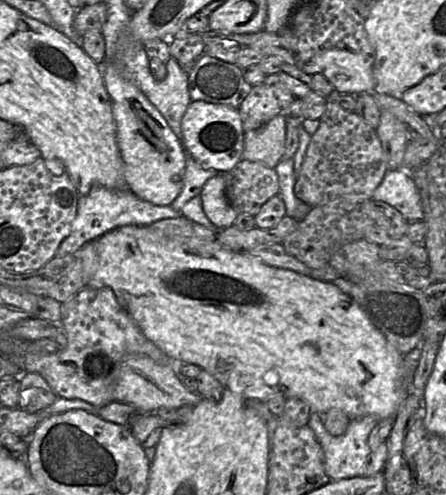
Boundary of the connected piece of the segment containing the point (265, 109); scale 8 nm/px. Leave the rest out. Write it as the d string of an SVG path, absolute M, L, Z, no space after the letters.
M266 84L252 87L250 93L239 107L245 132L254 130L279 115L280 107L272 89Z

